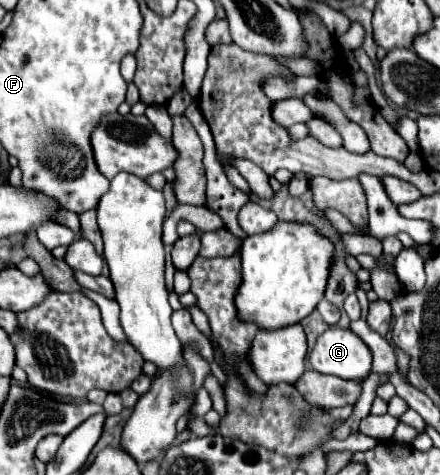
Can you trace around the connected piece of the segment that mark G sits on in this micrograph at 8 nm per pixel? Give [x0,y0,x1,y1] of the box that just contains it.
[309,327,371,381]

